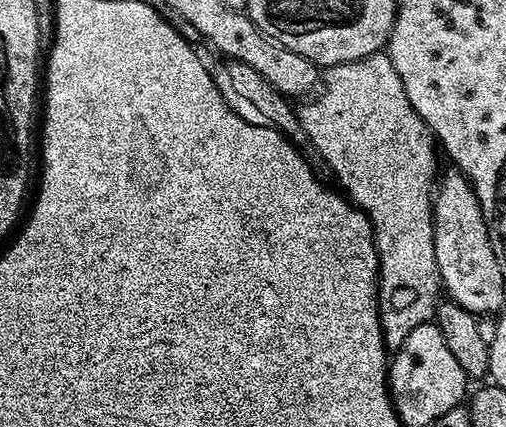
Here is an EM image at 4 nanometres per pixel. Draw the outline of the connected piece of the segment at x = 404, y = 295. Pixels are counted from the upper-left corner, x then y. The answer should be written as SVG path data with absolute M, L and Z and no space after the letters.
M386 51L373 53L359 61L329 66L321 74L320 92L303 100L297 106L296 112L312 149L326 160L326 165L334 172L335 179L343 185L341 188L345 196L370 218L380 266L378 318L382 324L382 337L386 340L387 350L398 349L404 339L408 339L408 335L416 331L416 327L427 324L435 316L440 304L432 200L436 178L440 173L440 153L436 148L434 135L424 123L424 119L416 115L412 103L408 103L404 83L400 83L400 75L396 75L390 54Z

